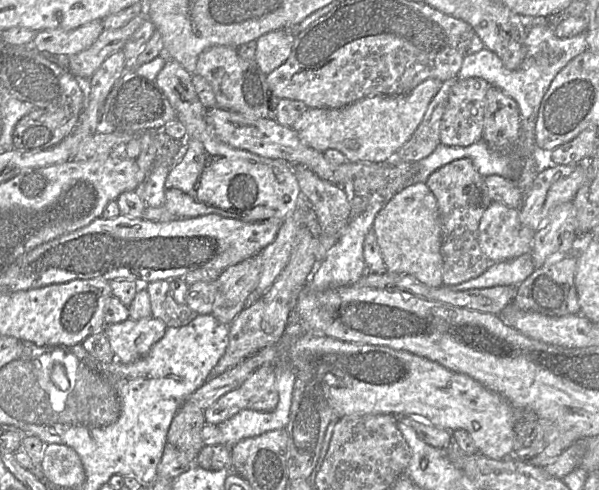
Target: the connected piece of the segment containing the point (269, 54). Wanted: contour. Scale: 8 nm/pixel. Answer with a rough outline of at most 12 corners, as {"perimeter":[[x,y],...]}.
{"perimeter":[[275,30],[257,40],[255,61],[268,75],[289,58],[295,35]]}

